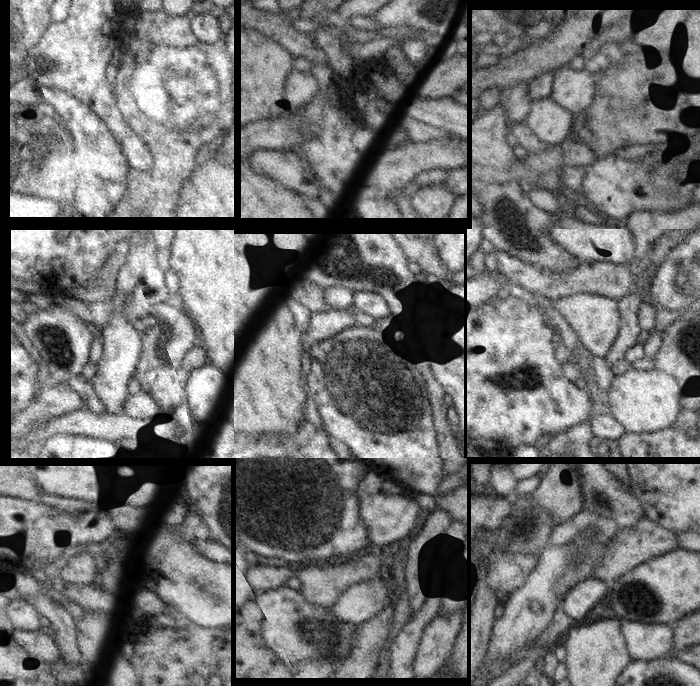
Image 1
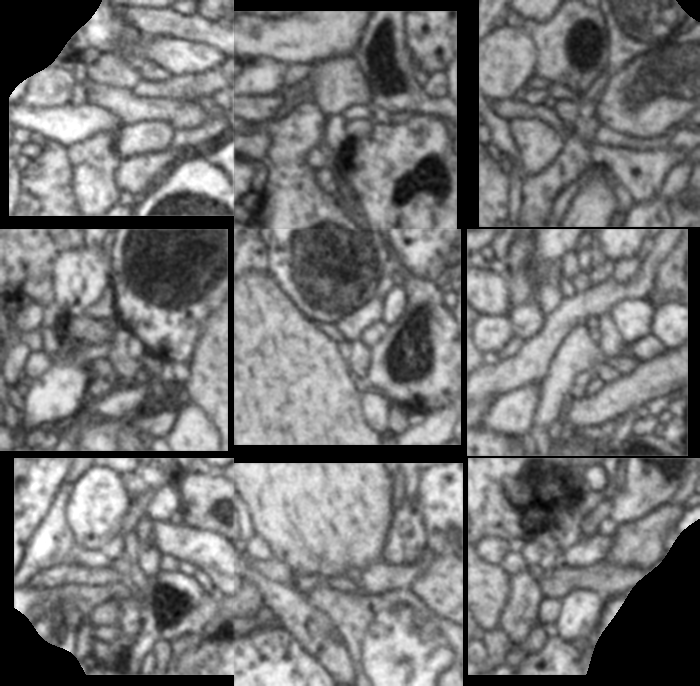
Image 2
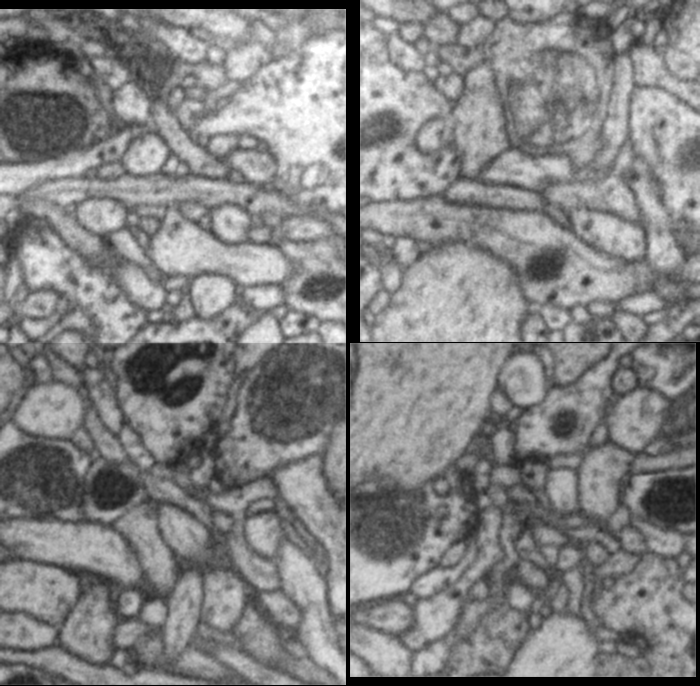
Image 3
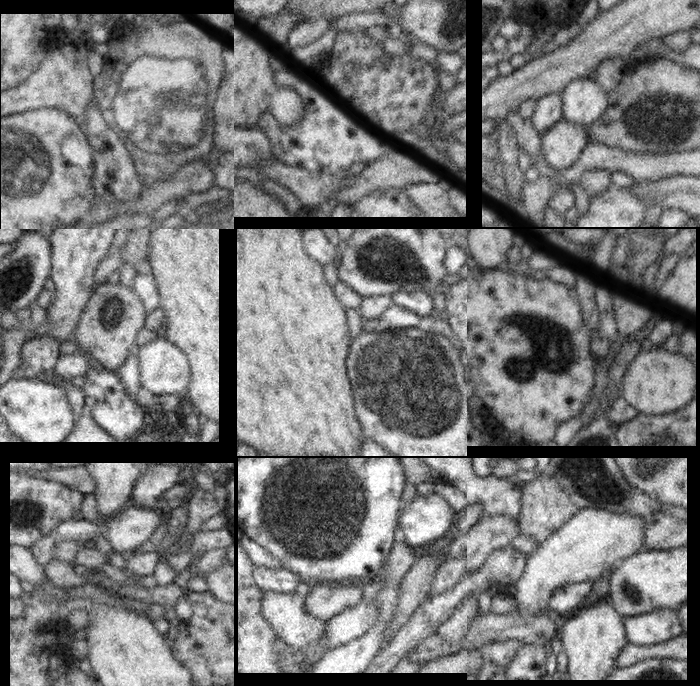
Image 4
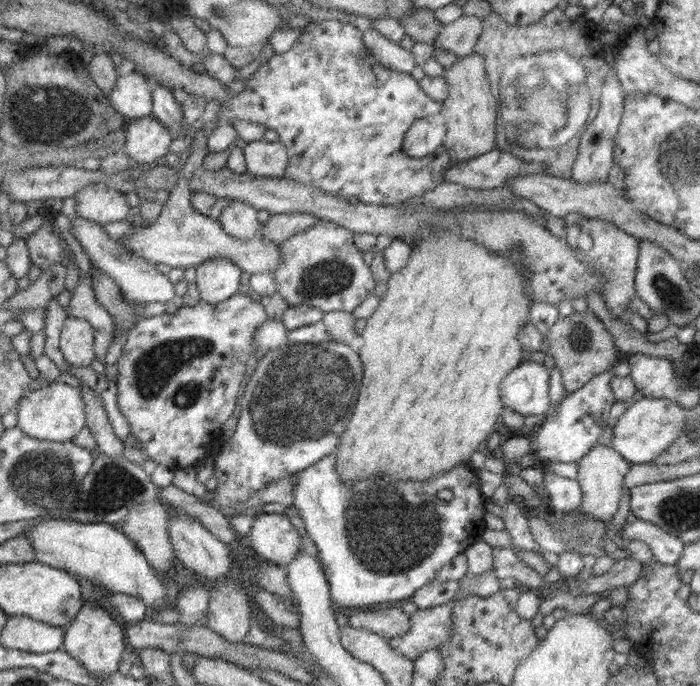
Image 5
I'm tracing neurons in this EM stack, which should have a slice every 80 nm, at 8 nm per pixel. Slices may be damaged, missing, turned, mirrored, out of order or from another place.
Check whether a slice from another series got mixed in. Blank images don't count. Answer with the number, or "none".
none

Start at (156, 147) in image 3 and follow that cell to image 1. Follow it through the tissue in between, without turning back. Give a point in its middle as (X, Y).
(551, 123)

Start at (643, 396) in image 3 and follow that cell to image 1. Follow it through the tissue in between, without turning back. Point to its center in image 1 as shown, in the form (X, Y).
(73, 471)

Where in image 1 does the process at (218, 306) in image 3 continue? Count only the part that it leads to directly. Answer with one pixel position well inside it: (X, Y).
(457, 239)

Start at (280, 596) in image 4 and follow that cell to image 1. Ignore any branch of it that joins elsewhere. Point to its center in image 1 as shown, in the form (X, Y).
(301, 631)

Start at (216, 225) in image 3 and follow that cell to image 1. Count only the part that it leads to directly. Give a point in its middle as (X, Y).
(432, 202)

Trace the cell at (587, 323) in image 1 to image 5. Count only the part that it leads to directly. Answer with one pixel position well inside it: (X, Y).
(78, 342)

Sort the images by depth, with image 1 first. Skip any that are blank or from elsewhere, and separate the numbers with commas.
1, 2, 4, 5, 3

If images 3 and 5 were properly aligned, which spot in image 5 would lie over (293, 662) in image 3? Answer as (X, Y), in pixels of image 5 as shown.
(298, 664)

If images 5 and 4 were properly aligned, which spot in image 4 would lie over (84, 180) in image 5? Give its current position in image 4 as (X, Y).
(621, 193)

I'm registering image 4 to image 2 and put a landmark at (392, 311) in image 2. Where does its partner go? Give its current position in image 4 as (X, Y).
(409, 301)

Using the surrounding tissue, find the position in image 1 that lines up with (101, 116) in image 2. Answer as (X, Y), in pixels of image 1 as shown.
(338, 655)

